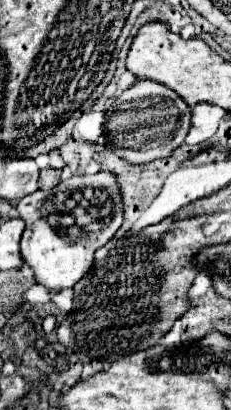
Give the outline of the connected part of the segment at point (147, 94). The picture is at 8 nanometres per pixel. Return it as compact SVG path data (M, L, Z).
M142 80L136 82L134 88L130 88L122 98L108 106L110 124L118 124L118 128L116 130L108 128L106 138L114 154L128 156L132 152L134 162L144 164L154 158L166 156L184 142L190 130L190 116L192 112L188 104L174 90L160 86L152 80Z

